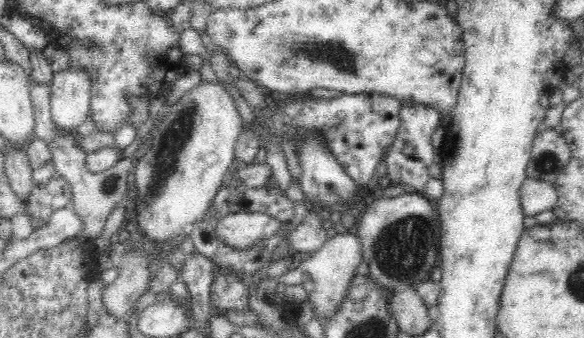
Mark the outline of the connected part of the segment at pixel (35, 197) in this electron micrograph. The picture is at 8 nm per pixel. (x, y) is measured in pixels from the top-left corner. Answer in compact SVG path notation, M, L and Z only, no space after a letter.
M54 174L43 187L34 186L25 206L33 227L39 229L48 224L54 211L68 206L70 201L70 185L59 174Z

